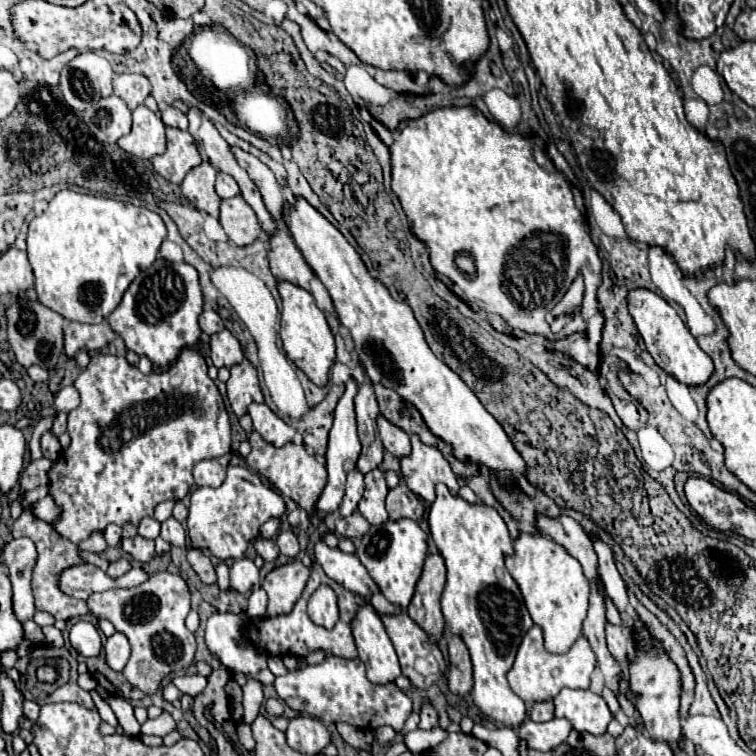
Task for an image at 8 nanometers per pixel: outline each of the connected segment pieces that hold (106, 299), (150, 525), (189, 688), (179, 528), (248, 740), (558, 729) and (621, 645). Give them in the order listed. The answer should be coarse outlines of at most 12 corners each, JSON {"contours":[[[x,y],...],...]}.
{"contours":[[[71,189],[31,219],[39,301],[105,321],[163,219]],[[153,517],[139,523],[139,535],[145,539],[159,537],[159,523]],[[177,675],[171,683],[195,697],[207,687],[207,677]],[[177,519],[161,523],[161,537],[185,547],[185,529]],[[237,723],[243,747],[255,747],[249,725]],[[567,719],[525,721],[519,729],[531,749],[553,751],[569,737]],[[609,625],[609,653],[621,667],[629,667],[631,641],[621,627]]]}

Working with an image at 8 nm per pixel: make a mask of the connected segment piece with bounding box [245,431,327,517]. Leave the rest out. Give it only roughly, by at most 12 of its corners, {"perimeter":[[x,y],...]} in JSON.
{"perimeter":[[251,431],[251,469],[311,517],[327,469],[303,445],[275,449]]}

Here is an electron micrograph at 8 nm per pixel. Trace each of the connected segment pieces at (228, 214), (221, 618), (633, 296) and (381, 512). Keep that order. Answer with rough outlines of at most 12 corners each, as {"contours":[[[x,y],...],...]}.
{"contours":[[[241,195],[221,201],[219,223],[239,247],[263,233]],[[213,613],[205,643],[229,671],[255,675],[267,667],[253,647],[237,647],[247,619]],[[649,289],[629,313],[655,363],[679,383],[713,375],[677,311]],[[385,473],[365,475],[365,493],[359,513],[371,523],[387,521]]]}

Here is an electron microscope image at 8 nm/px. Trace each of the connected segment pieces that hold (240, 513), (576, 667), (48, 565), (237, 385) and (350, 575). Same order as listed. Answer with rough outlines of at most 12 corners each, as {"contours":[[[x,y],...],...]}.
{"contours":[[[247,467],[191,495],[191,545],[243,557],[285,503]],[[535,625],[507,679],[525,703],[563,687],[589,689],[595,655],[585,637],[551,655]],[[31,509],[13,525],[39,559],[33,573],[35,609],[55,619],[89,613],[85,601],[57,589],[59,573],[81,563],[65,541]],[[247,359],[227,381],[233,413],[239,419],[253,401],[263,401],[257,371]],[[319,539],[315,561],[327,577],[365,599],[377,585],[355,555]]]}

